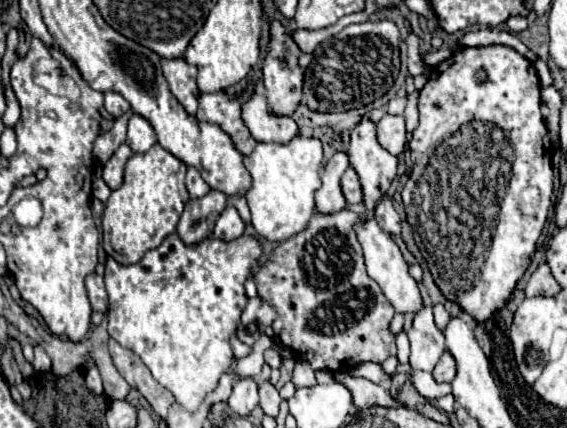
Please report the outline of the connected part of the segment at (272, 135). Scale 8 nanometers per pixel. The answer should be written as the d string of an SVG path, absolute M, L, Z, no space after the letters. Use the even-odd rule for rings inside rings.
M253 93L243 103L241 117L243 117L243 123L251 131L255 141L287 143L299 133L299 127L291 117L275 115L269 111L267 97L263 93Z

